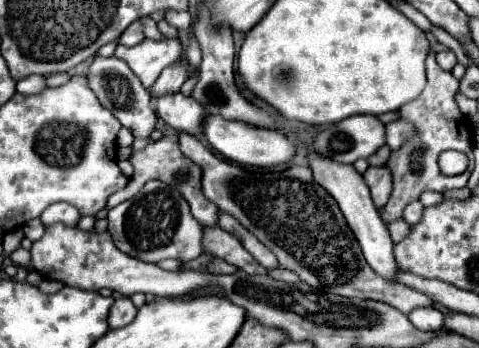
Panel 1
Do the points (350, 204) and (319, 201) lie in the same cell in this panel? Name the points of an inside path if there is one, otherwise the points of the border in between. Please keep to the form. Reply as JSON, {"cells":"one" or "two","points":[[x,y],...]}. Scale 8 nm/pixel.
{"cells":"two","points":[[308,165],[312,168],[314,181],[317,181],[324,188],[324,191],[329,192],[339,205],[365,257]]}

